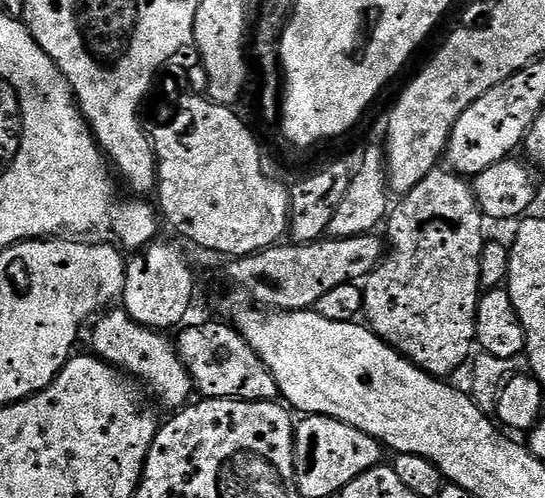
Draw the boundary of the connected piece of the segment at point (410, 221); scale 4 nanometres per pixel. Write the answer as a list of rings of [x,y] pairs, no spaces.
[[[450,169],[431,171],[398,202],[390,208],[385,219],[385,239],[390,254],[380,262],[372,275],[367,276],[363,287],[365,323],[416,367],[436,377],[451,377],[447,375],[453,374],[467,358],[468,362],[476,346],[475,310],[481,294],[479,258],[485,242],[485,216],[475,200],[474,186],[464,176]]]

